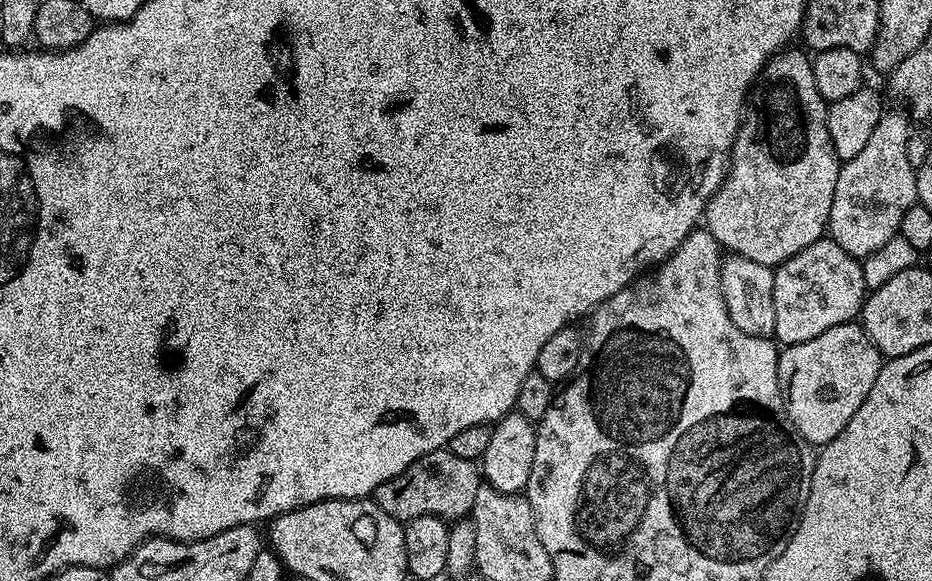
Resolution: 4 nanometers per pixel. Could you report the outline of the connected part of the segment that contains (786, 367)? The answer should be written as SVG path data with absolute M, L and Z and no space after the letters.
M859 323L839 324L818 338L787 345L779 353L778 382L790 422L806 443L830 443L854 418L854 410L866 402L874 378L878 378L882 357Z

